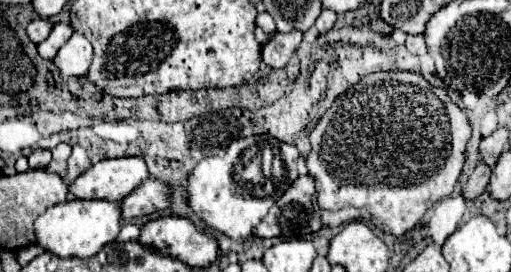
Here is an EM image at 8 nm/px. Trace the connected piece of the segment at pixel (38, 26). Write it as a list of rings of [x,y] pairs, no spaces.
[[[36,18],[36,20],[32,20],[32,22],[28,24],[26,34],[28,34],[28,38],[30,38],[34,44],[40,44],[42,40],[48,38],[50,30],[52,30],[52,24],[50,24],[46,18]]]

